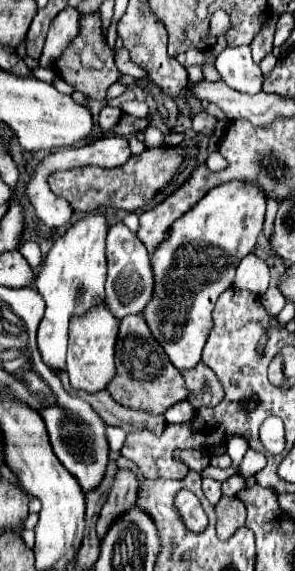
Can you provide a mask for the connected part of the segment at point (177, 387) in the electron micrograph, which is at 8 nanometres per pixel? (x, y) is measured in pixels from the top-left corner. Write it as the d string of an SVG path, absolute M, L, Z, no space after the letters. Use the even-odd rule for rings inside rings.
M127 316L121 320L115 342L115 364L117 374L109 382L107 390L121 406L149 414L165 414L173 404L187 400L187 388L181 372L171 364L165 350L153 338L143 316Z

